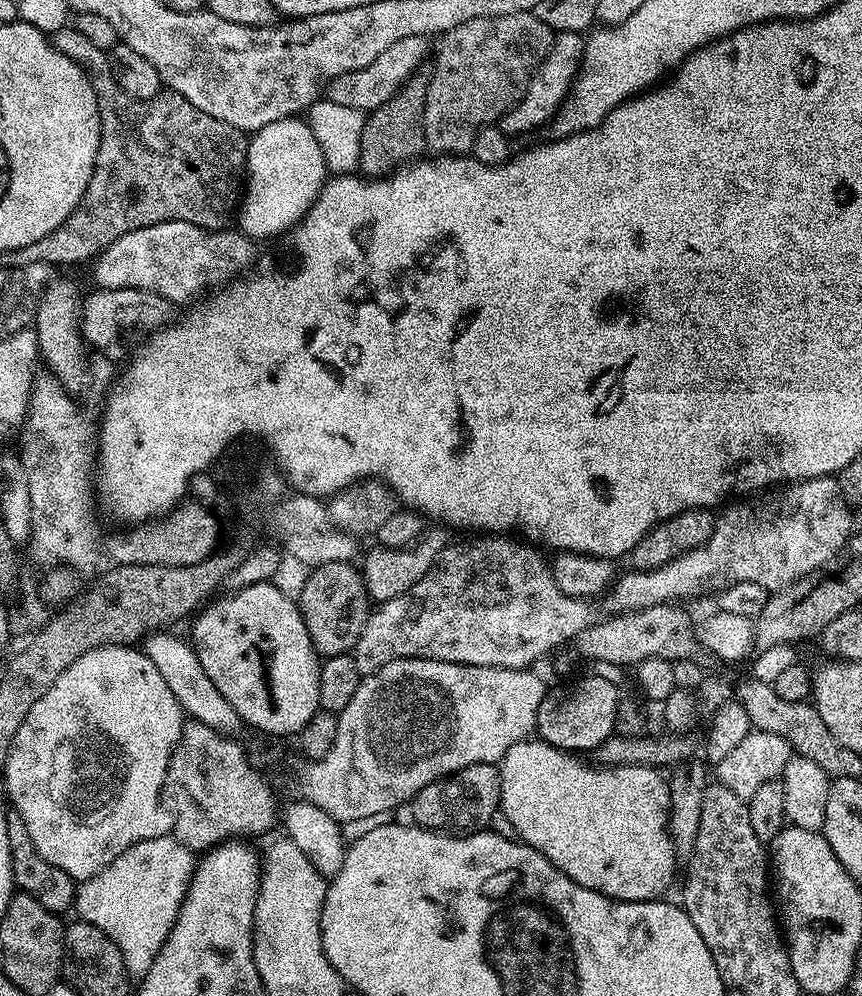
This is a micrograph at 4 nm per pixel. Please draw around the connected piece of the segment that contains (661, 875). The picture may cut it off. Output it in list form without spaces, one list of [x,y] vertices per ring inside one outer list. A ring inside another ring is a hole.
[[[529,738],[510,746],[506,754],[498,761],[500,770],[500,807],[506,819],[512,823],[511,831],[523,843],[528,844],[534,850],[538,850],[558,870],[570,877],[578,886],[586,886],[590,890],[609,896],[611,900],[655,900],[663,897],[664,891],[672,884],[672,875],[676,872],[678,857],[672,845],[672,839],[668,833],[668,781],[655,768],[606,768],[603,766],[591,766],[587,768],[583,759],[577,758],[573,753],[556,748],[553,744],[545,744],[539,738]]]

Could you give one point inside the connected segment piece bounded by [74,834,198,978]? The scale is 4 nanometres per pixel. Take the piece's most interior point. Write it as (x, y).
(136, 900)

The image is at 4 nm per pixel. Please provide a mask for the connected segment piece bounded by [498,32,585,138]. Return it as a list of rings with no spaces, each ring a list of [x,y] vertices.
[[[561,32],[553,39],[546,58],[536,68],[536,72],[527,81],[528,89],[522,92],[513,108],[507,109],[498,121],[498,127],[509,138],[520,136],[523,132],[543,129],[548,121],[560,110],[560,105],[568,97],[570,86],[580,69],[584,57],[585,37],[579,32]]]

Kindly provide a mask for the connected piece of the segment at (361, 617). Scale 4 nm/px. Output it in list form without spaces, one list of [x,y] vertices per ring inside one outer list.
[[[343,560],[315,565],[309,572],[312,573],[300,588],[298,607],[316,655],[327,658],[351,653],[370,615],[363,571],[355,563]]]

